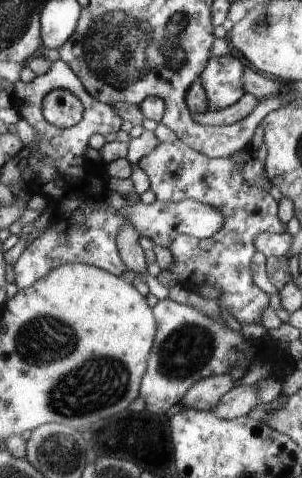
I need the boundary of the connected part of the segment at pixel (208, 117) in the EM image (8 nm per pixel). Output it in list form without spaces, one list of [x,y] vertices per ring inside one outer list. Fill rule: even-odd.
[[[245,94],[232,106],[221,111],[207,111],[203,114],[191,113],[191,118],[203,126],[231,126],[245,119],[257,107],[257,97]]]

